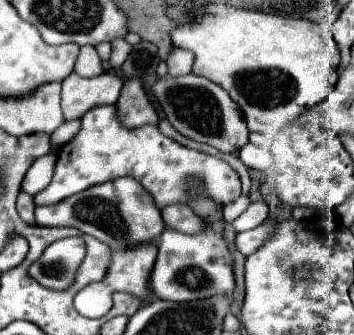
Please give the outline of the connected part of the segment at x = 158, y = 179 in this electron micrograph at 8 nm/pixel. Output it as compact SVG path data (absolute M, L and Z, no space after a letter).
M111 104L95 106L81 118L79 134L57 152L57 164L51 184L35 194L33 202L35 206L57 204L73 194L79 194L91 186L109 182L119 176L135 178L153 196L159 210L169 204L187 204L187 184L191 182L191 178L199 182L201 194L217 202L219 206L237 200L241 194L241 180L227 162L181 146L179 142L163 136L157 126L125 128L117 118L115 104Z

